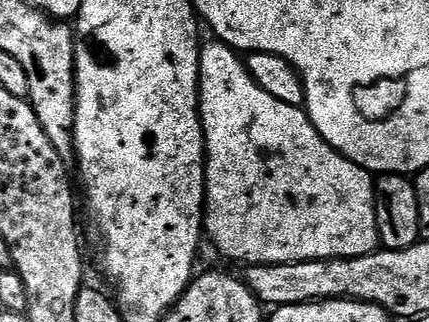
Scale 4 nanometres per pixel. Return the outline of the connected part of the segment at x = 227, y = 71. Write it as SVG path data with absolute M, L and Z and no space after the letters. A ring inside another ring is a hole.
M218 40L204 41L199 52L198 110L199 123L203 126L203 148L205 151L205 234L227 258L235 262L260 266L261 264L285 264L304 262L318 258L360 258L374 254L381 243L377 232L377 212L375 211L375 178L371 171L353 165L344 154L338 154L317 132L317 128L307 117L306 109L284 104L277 96L269 96L249 76L246 61L231 47Z

